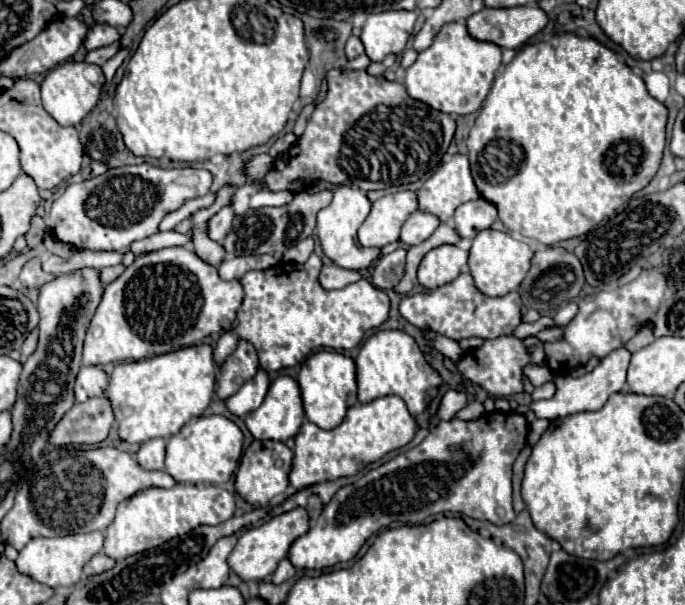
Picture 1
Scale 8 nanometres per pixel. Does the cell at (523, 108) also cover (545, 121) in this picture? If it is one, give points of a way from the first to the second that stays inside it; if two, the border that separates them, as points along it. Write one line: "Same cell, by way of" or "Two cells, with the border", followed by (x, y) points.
Same cell, by way of (526, 118)

